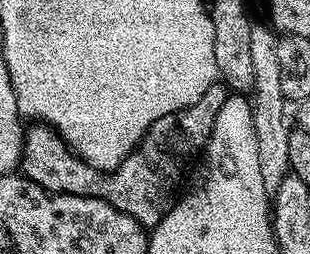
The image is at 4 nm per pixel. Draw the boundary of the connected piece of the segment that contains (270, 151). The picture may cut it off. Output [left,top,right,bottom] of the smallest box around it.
[249,22,291,193]

